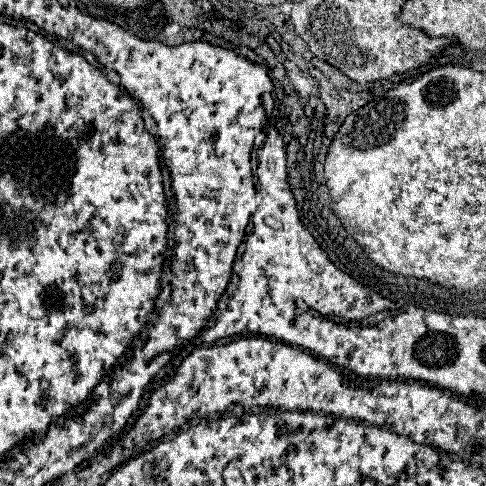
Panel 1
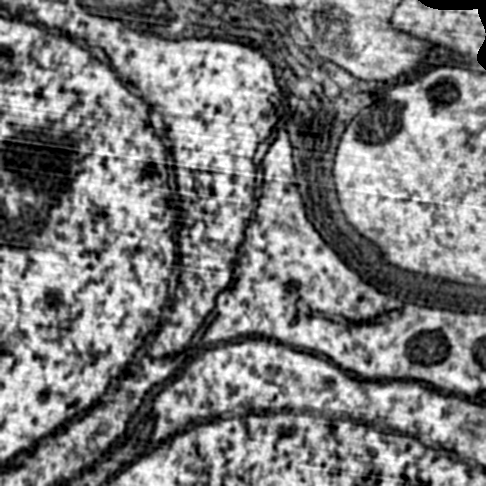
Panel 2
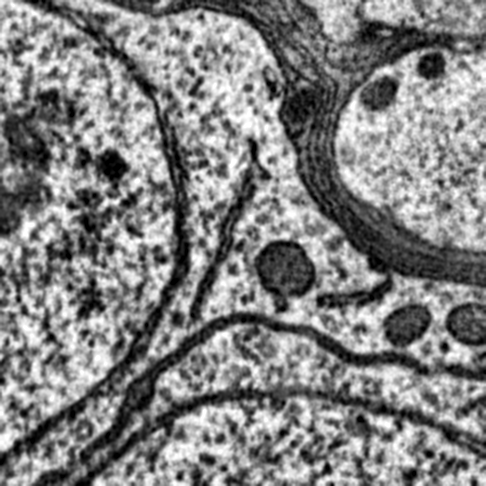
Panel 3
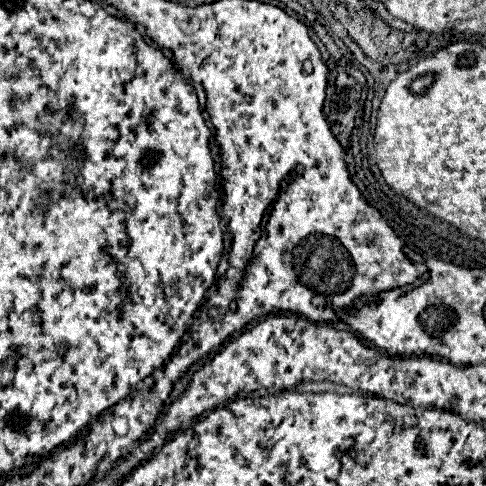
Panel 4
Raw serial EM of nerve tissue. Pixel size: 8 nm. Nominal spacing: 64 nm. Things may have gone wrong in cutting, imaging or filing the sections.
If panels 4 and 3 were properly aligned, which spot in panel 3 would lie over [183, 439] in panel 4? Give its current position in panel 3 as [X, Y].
[147, 444]

